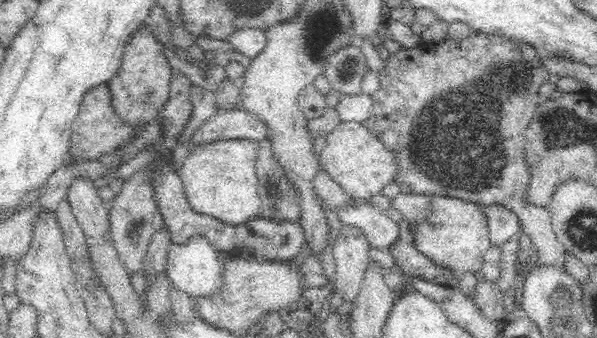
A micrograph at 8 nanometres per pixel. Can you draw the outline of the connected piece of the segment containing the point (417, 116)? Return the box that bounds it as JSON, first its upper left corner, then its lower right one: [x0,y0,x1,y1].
[361,31,568,274]

